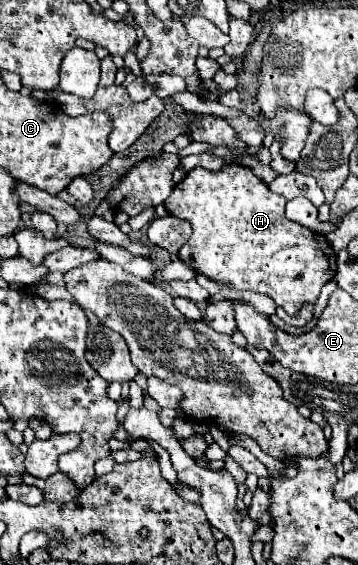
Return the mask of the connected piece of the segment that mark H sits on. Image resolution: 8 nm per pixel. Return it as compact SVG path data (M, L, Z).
M224 164L220 170L206 170L200 166L190 170L186 178L174 186L164 206L172 216L192 224L194 232L178 252L184 264L210 278L212 282L228 284L236 290L264 292L276 302L276 306L284 308L288 314L294 314L302 302L316 302L322 286L334 278L336 252L322 234L316 234L302 224L288 220L284 216L284 202L286 200L278 194L272 194L268 186L252 174L250 168Z

